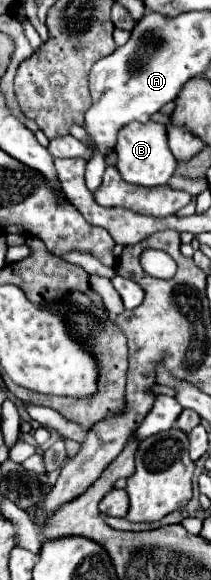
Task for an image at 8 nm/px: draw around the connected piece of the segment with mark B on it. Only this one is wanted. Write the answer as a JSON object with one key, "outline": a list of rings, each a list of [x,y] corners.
{"outline":[[[131,122],[127,126],[123,126],[119,130],[119,138],[117,138],[117,170],[121,172],[123,180],[131,182],[131,184],[139,184],[139,186],[161,186],[167,184],[171,174],[175,172],[177,160],[169,150],[169,142],[167,142],[167,126],[157,124],[157,122]]]}

